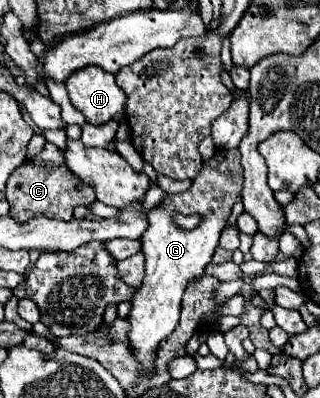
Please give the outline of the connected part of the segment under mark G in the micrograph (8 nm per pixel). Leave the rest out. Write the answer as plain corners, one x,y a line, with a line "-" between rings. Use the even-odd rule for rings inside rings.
229,149
205,161
203,169
185,193
167,193
165,199
149,211
149,229
141,237
141,251
147,259
145,281
141,289
135,291
131,299
133,309
129,313
129,343
137,353
139,361
143,361
145,369
153,371
153,359
159,341
175,331
179,323
181,297
187,289
187,283
203,275
205,265
211,261
213,251
219,243
219,235
231,215
231,209
241,199
241,185
243,167
239,163
239,149
-
177,215
195,215
199,217
199,223
193,229
181,229
175,223

